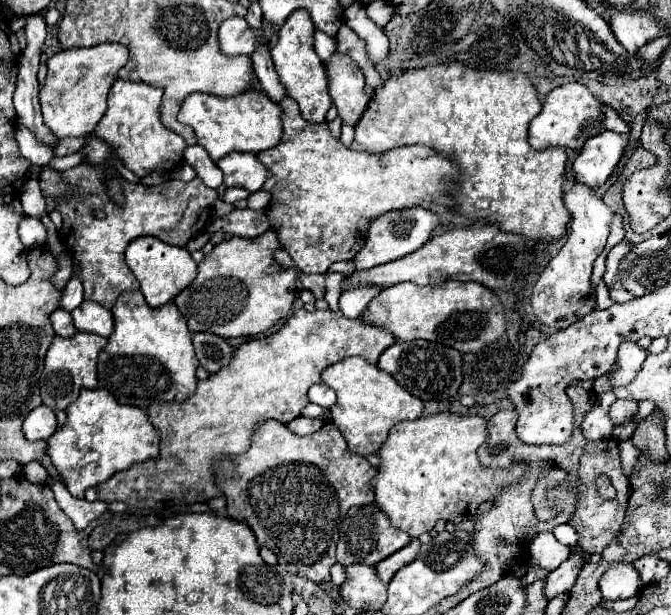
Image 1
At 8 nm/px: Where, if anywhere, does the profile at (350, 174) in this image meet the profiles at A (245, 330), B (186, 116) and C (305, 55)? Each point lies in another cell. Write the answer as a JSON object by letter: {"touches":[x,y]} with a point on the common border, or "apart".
{"A":{"touches":[277,236]},"B":{"touches":[281,132]},"C":{"touches":[301,114]}}

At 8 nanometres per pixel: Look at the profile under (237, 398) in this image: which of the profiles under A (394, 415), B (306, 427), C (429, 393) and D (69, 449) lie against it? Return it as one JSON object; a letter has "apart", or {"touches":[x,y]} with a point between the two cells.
{"A":{"touches":[345,358]},"B":{"touches":[292,419]},"C":{"touches":[385,350]},"D":{"touches":[143,460]}}

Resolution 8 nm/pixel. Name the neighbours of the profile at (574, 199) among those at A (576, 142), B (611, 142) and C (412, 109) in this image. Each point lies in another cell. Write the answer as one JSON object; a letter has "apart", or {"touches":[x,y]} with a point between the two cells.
{"A":"apart","B":{"touches":[585,183]},"C":{"touches":[567,209]}}

